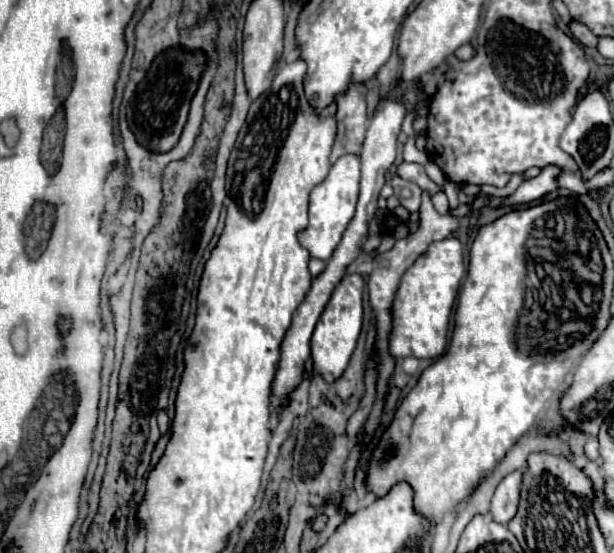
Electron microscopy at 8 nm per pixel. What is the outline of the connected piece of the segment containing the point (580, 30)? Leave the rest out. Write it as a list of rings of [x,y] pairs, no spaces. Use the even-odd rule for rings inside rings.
[[[572,21],[572,23],[570,23],[570,31],[572,31],[572,35],[574,35],[582,45],[586,45],[586,47],[596,47],[596,45],[598,45],[598,37],[596,37],[584,23]]]

